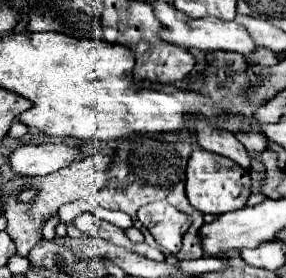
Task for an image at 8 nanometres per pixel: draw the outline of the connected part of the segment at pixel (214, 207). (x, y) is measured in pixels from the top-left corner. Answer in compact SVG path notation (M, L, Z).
M196 149L190 155L186 167L186 197L194 209L204 215L222 215L228 211L242 209L250 197L250 175L246 169L240 169L232 159Z

